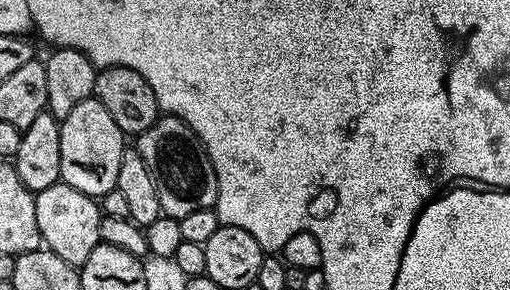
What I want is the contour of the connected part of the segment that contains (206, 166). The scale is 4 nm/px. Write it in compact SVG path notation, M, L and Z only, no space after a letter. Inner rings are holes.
M157 117L143 133L136 135L135 149L143 156L151 180L155 180L155 192L159 192L162 215L180 219L198 208L216 207L217 177L205 148L195 132L181 118Z

